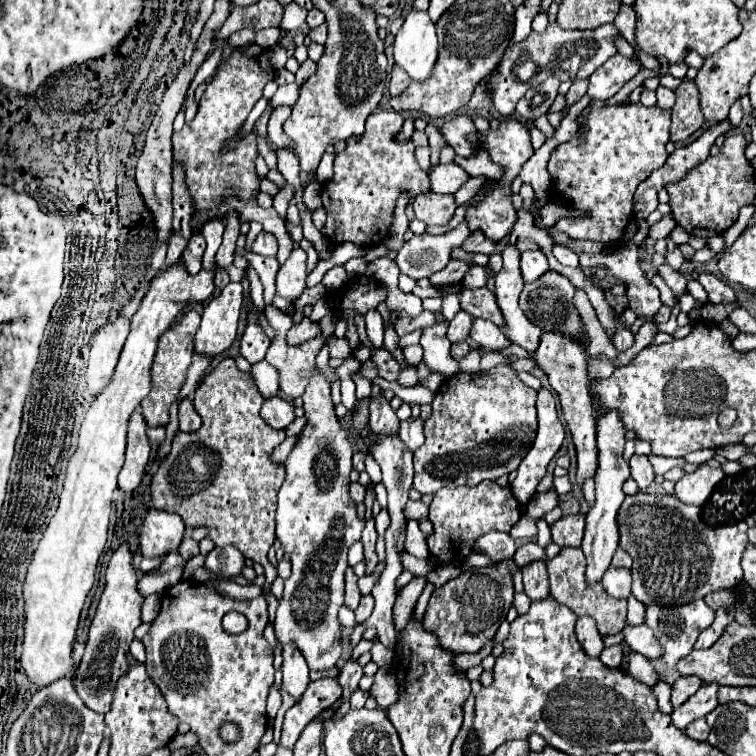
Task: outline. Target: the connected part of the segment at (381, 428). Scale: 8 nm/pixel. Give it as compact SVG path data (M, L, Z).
M381 392L379 398L371 398L369 428L371 428L373 434L397 434L399 418L393 412L393 408L389 406L387 398L383 396L383 392Z

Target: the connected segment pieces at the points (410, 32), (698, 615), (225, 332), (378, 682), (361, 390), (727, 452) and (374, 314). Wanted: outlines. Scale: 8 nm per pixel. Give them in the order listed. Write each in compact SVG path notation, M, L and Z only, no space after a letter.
M411 10L395 36L393 56L413 80L427 80L437 60L435 24L427 12Z
M693 600L683 606L647 606L645 608L645 626L653 630L653 634L661 640L661 646L665 648L665 656L661 658L665 666L675 666L681 656L687 656L693 650L693 644L705 628L709 628L715 620L715 610L711 610L703 600Z
M229 282L219 296L211 298L201 316L201 326L195 334L195 352L221 354L237 336L237 320L243 304L241 282Z
M381 666L375 674L375 682L373 682L373 688L369 690L369 694L377 700L377 704L381 708L389 708L391 704L397 702L397 696L399 696L399 688L397 688L397 676L395 676L395 670L387 668L387 666Z
M355 374L353 382L357 384L357 402L355 402L355 408L357 408L357 404L359 404L361 400L365 400L365 398L371 396L371 382L369 382L367 378L363 378L361 374Z
M731 444L731 446L723 446L723 448L717 448L715 452L717 452L717 454L721 454L723 458L727 458L727 460L739 460L741 456L749 454L747 446L743 446L743 444Z
M369 310L367 316L365 316L365 322L367 322L367 336L373 344L375 350L383 348L383 318L377 310Z

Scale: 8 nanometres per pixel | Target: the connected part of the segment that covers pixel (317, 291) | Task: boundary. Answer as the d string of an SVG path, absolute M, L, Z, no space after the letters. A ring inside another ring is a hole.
M319 283L311 288L306 288L303 291L303 294L299 297L299 299L294 304L296 307L295 316L291 316L293 318L293 324L299 324L301 320L303 320L303 307L306 305L313 306L316 304L324 295L326 294L325 287L322 283Z

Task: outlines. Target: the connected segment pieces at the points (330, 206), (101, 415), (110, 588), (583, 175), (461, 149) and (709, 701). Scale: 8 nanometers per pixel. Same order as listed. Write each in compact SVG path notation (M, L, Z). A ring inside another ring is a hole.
M377 110L369 116L365 124L365 132L361 136L349 138L347 148L335 156L333 178L325 182L321 188L321 202L327 212L327 220L325 220L325 226L321 228L321 234L333 244L353 242L357 246L367 248L383 242L393 224L399 194L405 192L409 198L415 198L417 194L429 192L429 176L419 168L415 160L415 144L411 142L411 138L407 138L405 142L397 140L397 134L401 132L401 128L403 128L403 116L399 112Z
M173 264L171 268L161 270L151 281L149 292L145 294L137 314L131 318L131 332L127 336L127 342L121 350L117 368L113 372L111 382L97 394L95 402L89 406L87 416L79 430L79 444L75 454L69 458L67 464L67 476L63 482L63 492L59 496L57 512L53 514L47 530L43 532L43 538L37 546L37 550L31 554L31 562L25 574L23 582L23 652L21 652L21 668L29 682L35 688L45 688L53 684L59 678L65 678L69 670L73 670L73 640L79 624L79 614L83 608L83 602L93 588L95 582L95 570L99 556L107 542L107 524L109 524L109 512L111 512L111 498L117 488L117 474L123 466L125 456L125 436L127 436L127 420L131 412L139 406L139 402L149 394L151 388L151 362L157 350L157 338L169 330L169 326L175 322L175 316L187 306L205 302L213 294L213 270L201 269L197 276L189 276L181 264Z
M123 544L111 558L107 568L107 584L101 594L95 618L89 626L89 640L85 644L85 654L81 658L79 670L75 674L75 690L87 708L93 712L105 714L113 702L113 690L121 676L129 670L129 660L125 658L129 652L129 644L133 640L135 628L141 624L141 604L143 596L137 592L137 576L133 568L133 554L127 544Z
M639 102L629 104L629 106L587 106L579 116L577 116L577 134L569 140L559 144L549 162L547 170L553 182L553 188L559 192L563 202L571 210L581 210L583 216L565 216L557 220L555 228L569 234L571 238L577 240L591 240L591 242L601 242L601 244L623 244L625 228L633 222L633 194L637 186L657 168L661 168L667 160L667 150L665 144L669 142L669 110L661 110L657 106L647 108ZM583 126L587 132L583 134Z
M459 114L459 116L453 116L451 120L447 120L439 132L443 134L447 146L451 146L455 150L455 154L463 156L463 158L469 158L475 154L475 146L465 138L469 136L469 132L477 132L471 118L467 114Z
M711 682L711 684L703 684L693 696L691 700L687 700L681 708L675 708L671 718L673 718L673 724L679 728L679 730L685 730L687 724L695 718L705 718L713 708L717 708L719 700L717 700L717 690L719 690L719 684L717 682Z

